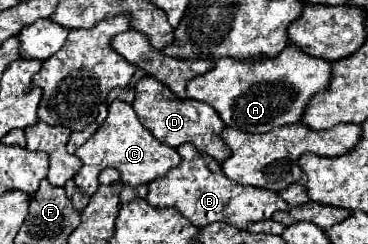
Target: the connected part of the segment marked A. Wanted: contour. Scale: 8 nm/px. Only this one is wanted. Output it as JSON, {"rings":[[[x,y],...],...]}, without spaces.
{"rings":[[[287,46],[279,56],[257,62],[239,62],[233,58],[217,60],[209,72],[187,82],[187,98],[213,106],[229,128],[263,134],[279,126],[301,122],[307,102],[313,94],[325,90],[329,80],[331,62]]]}

